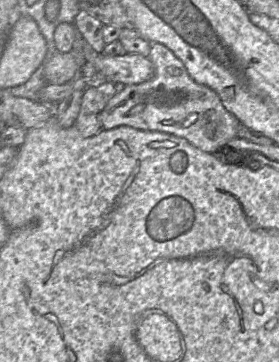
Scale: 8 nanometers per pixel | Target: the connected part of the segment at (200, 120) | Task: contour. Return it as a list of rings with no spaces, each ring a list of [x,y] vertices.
[[[150,43],[150,46],[147,58],[154,67],[153,77],[141,84],[119,87],[99,114],[102,130],[128,126],[163,132],[184,138],[194,147],[217,157],[217,152],[238,137],[240,121],[224,107],[214,90],[190,77],[183,62],[170,49],[159,43]]]

